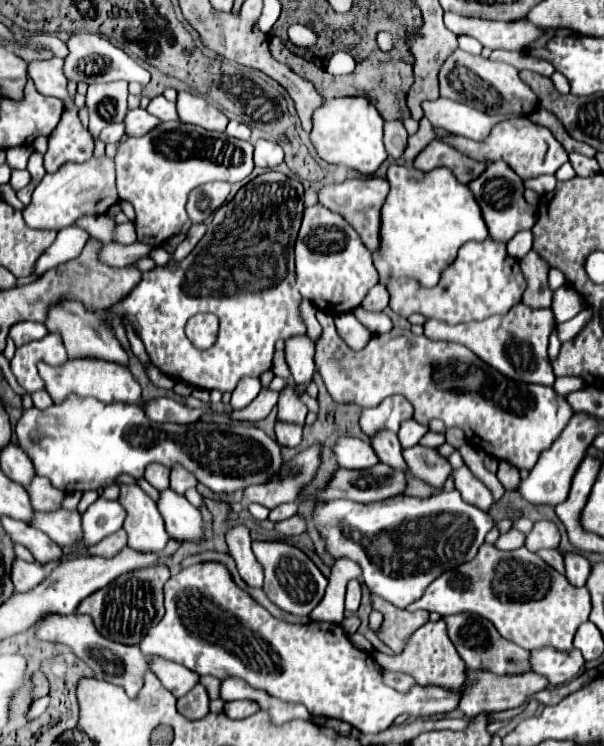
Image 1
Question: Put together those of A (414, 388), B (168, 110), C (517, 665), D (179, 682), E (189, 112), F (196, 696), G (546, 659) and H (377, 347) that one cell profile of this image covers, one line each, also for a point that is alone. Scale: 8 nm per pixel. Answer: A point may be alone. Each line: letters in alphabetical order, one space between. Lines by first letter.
A H
B
C
D
E
F
G

